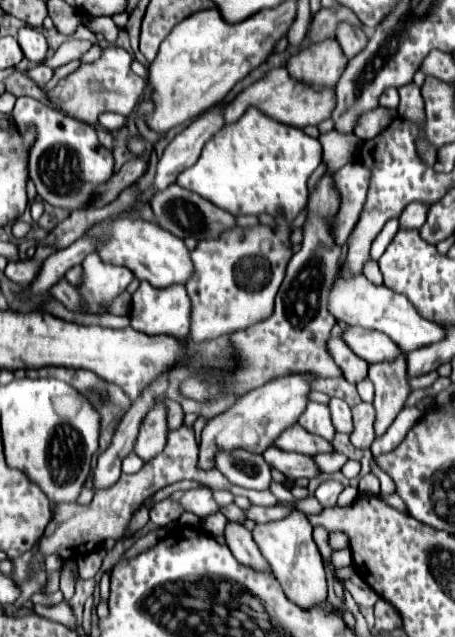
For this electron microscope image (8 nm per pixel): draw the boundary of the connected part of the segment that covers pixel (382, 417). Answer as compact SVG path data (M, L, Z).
M400 354L392 362L380 362L372 364L368 378L372 380L376 394L374 394L374 410L376 410L376 438L380 438L392 420L402 410L410 388L408 388L408 376L406 376L406 356Z

